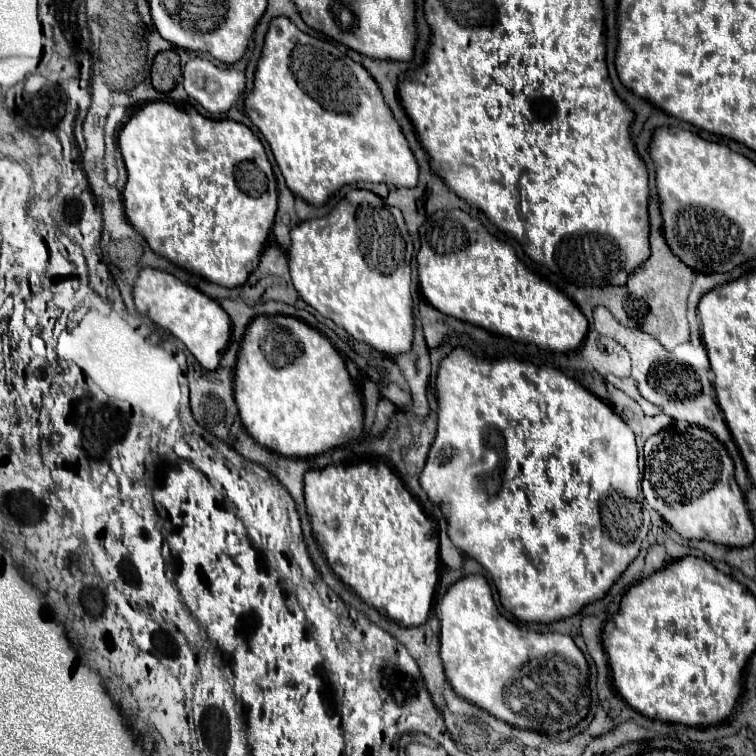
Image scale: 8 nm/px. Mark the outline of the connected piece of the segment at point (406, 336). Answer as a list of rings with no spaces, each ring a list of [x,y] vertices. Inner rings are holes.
[[[352,190],[328,216],[306,220],[294,228],[288,264],[292,284],[304,302],[308,302],[322,316],[340,324],[354,340],[366,342],[382,354],[398,356],[406,354],[414,340],[414,312],[410,292],[412,254],[414,246],[402,212],[388,206],[370,190]]]

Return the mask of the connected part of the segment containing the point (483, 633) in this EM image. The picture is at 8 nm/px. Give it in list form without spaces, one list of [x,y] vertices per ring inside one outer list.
[[[482,574],[464,576],[440,602],[440,656],[446,678],[464,700],[510,726],[534,732],[574,728],[590,710],[590,666],[566,634],[534,632],[504,618]]]

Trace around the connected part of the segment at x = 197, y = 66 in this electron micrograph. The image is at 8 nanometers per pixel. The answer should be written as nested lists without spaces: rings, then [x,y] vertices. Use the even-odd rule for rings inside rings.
[[[192,58],[182,68],[182,84],[188,96],[198,100],[210,114],[228,112],[246,88],[242,72],[220,68],[206,58]]]

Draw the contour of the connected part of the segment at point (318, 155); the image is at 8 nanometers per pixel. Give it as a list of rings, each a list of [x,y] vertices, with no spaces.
[[[288,18],[270,22],[256,68],[254,90],[244,106],[248,118],[270,144],[286,186],[308,204],[324,206],[334,192],[352,182],[390,184],[390,188],[414,188],[418,184],[416,156],[370,72],[332,42],[300,32]]]

